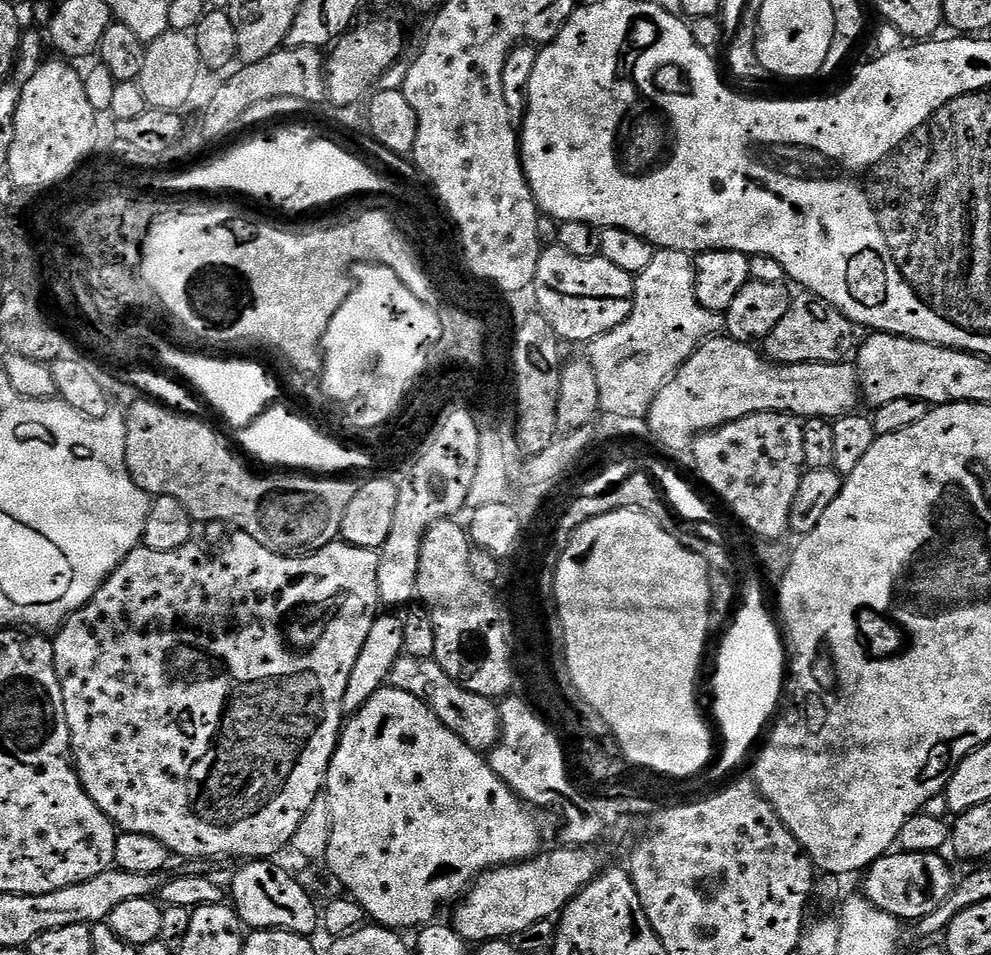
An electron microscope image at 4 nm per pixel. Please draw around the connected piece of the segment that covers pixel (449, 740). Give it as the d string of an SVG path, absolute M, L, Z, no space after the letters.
M391 686L380 688L372 695L370 702L366 702L366 706L362 706L347 717L328 767L326 795L330 802L332 819L330 846L323 857L326 867L338 876L345 893L351 899L357 900L364 907L365 913L371 919L373 916L376 919L373 921L381 928L416 930L429 925L437 919L436 911L443 904L455 905L485 872L503 868L506 864L518 864L521 860L531 860L533 856L539 856L542 851L540 820L536 817L539 815L512 792L510 786L502 782L502 778L498 778L498 774L494 774L494 770L481 753L466 746L466 742L462 742L462 738L458 738L454 730L447 728L424 701L414 698L414 694L406 694L406 690L398 690Z

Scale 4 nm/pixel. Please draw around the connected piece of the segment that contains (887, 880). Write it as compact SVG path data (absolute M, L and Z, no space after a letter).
M893 850L874 861L863 873L862 894L874 906L878 906L878 910L886 910L886 914L894 918L902 922L918 922L926 918L926 914L934 914L934 910L938 910L938 906L950 898L956 886L957 877L952 876L952 868L944 858L939 852L914 854Z

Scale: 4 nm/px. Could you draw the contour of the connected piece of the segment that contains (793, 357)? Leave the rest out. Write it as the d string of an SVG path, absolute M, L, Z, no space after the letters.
M811 294L797 295L790 310L762 342L762 351L775 364L839 364L847 361L858 347L857 325L833 304Z

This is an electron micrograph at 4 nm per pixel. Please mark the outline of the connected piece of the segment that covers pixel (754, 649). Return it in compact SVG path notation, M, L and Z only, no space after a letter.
M750 589L742 604L743 600L730 627L723 633L724 641L716 656L716 677L712 680L712 688L716 691L714 710L725 740L724 762L716 766L720 778L747 754L768 720L773 719L776 703L779 700L781 703L786 688L786 648L777 621L774 616L772 621L764 605L763 590Z

